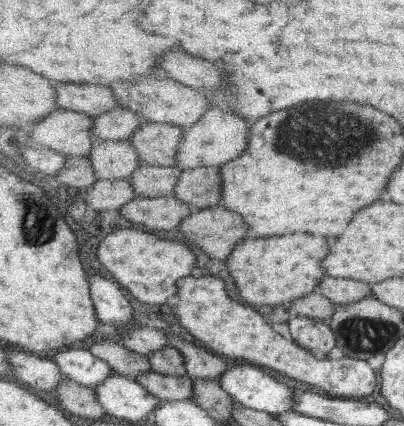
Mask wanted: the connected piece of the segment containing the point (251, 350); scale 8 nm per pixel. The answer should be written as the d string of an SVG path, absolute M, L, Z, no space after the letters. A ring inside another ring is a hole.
M184 277L175 299L175 315L179 323L200 345L212 352L235 357L241 362L262 365L292 379L319 386L331 398L360 399L372 397L378 387L378 375L369 361L344 355L338 360L327 360L324 355L303 348L287 330L266 322L253 305L238 303L230 297L226 281L218 277Z

